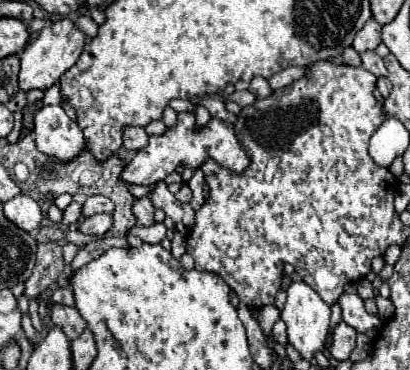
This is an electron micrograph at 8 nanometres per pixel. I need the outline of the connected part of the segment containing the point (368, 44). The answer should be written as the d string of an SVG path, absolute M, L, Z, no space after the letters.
M369 18L367 24L355 34L355 40L353 40L353 48L357 52L365 52L365 50L375 50L377 44L381 42L381 26Z

